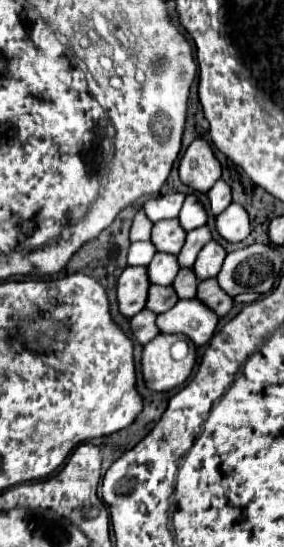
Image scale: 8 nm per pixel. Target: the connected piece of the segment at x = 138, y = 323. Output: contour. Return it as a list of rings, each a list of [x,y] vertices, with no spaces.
[[[143,309],[139,311],[133,319],[131,319],[131,327],[133,327],[133,333],[135,337],[145,345],[149,343],[153,337],[159,335],[159,327],[157,327],[157,313],[149,311],[149,309]]]

